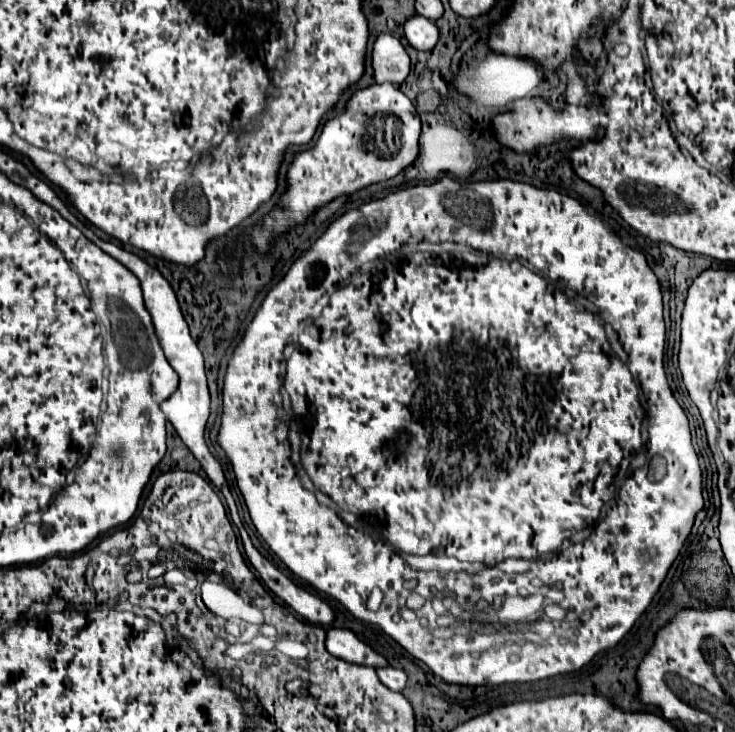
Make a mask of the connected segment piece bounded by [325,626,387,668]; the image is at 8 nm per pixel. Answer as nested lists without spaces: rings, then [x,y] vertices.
[[[331,626],[327,630],[325,646],[333,656],[343,658],[347,662],[365,664],[371,668],[387,666],[387,660],[383,654],[379,654],[367,640],[363,640],[361,636],[357,636],[355,632],[351,632],[347,628],[333,628]]]

